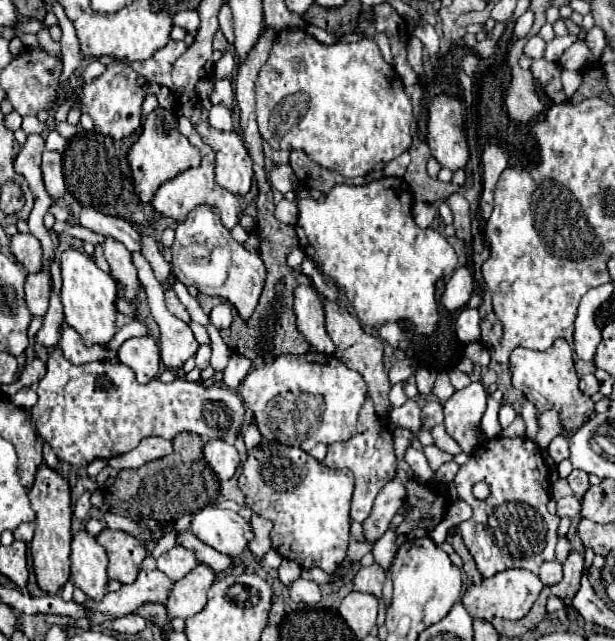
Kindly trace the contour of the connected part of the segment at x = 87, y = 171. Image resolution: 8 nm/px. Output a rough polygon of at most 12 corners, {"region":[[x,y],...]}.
{"region":[[80,130],[62,154],[82,206],[132,224],[160,214],[134,194],[128,150]]}

